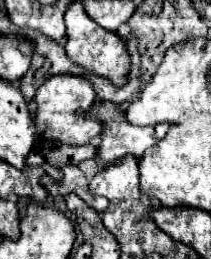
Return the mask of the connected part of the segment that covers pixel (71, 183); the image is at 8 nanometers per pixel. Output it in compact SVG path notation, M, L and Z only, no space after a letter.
M69 165L69 167L63 167L63 181L61 181L61 195L67 195L67 193L77 193L87 205L89 203L99 203L99 201L105 201L103 197L97 197L89 191L89 183L83 175L83 171L75 165Z

